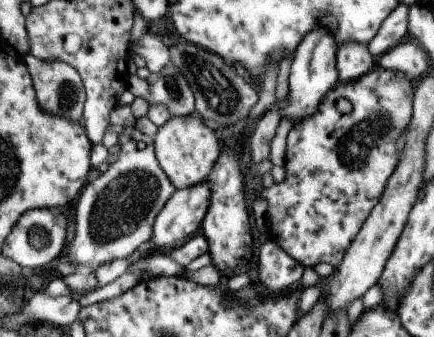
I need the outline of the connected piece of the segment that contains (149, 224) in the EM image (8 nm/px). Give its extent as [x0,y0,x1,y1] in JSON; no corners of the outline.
[66,127,177,270]

